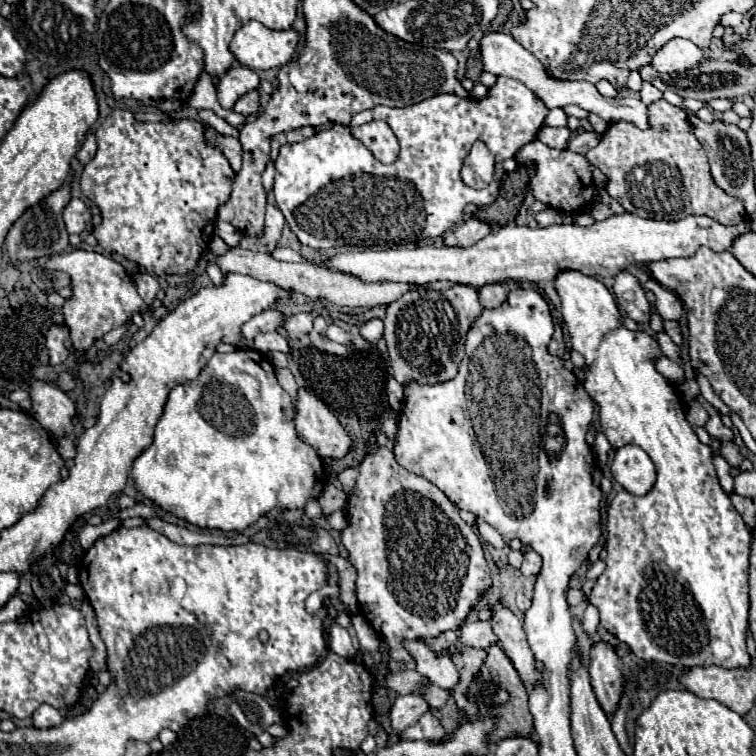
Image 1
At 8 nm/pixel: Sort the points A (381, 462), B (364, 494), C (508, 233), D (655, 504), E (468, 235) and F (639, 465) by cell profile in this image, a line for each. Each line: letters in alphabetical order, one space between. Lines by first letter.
A B
C
D
E
F

